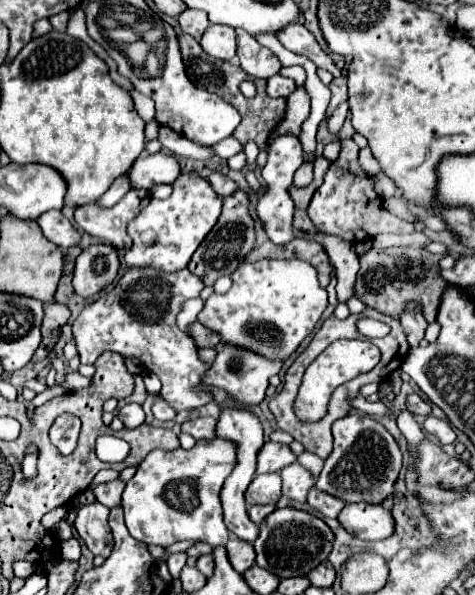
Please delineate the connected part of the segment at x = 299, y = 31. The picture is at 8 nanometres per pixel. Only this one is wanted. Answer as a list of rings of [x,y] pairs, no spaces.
[[[287,25],[283,31],[277,33],[277,39],[293,53],[297,55],[305,55],[307,59],[311,59],[317,67],[327,69],[333,77],[341,77],[341,69],[337,69],[337,65],[333,63],[333,59],[319,47],[317,39],[313,37],[311,31],[307,31],[303,25]]]

